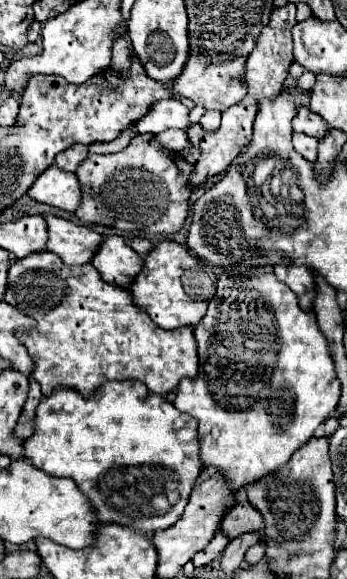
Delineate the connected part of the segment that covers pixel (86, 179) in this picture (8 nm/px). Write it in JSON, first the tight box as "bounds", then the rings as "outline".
{"bounds":[76,135,194,233],"outline":[[[134,135],[130,145],[112,155],[94,155],[88,157],[78,165],[76,177],[82,185],[82,205],[76,209],[76,217],[86,223],[108,225],[120,231],[134,231],[134,233],[176,233],[186,215],[188,215],[188,197],[190,197],[190,175],[194,165],[186,163],[182,155],[174,151],[166,151],[156,143],[154,135]]]}

